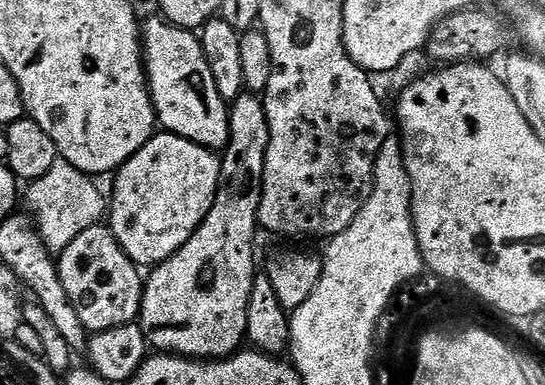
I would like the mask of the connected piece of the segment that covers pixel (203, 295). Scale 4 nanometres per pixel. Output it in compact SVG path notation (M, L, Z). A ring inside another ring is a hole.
M243 94L228 109L229 143L220 157L221 181L211 210L185 245L170 260L156 265L143 284L139 323L150 349L161 354L224 358L247 340L247 302L255 275L253 239L259 233L257 211L269 127L260 95Z

